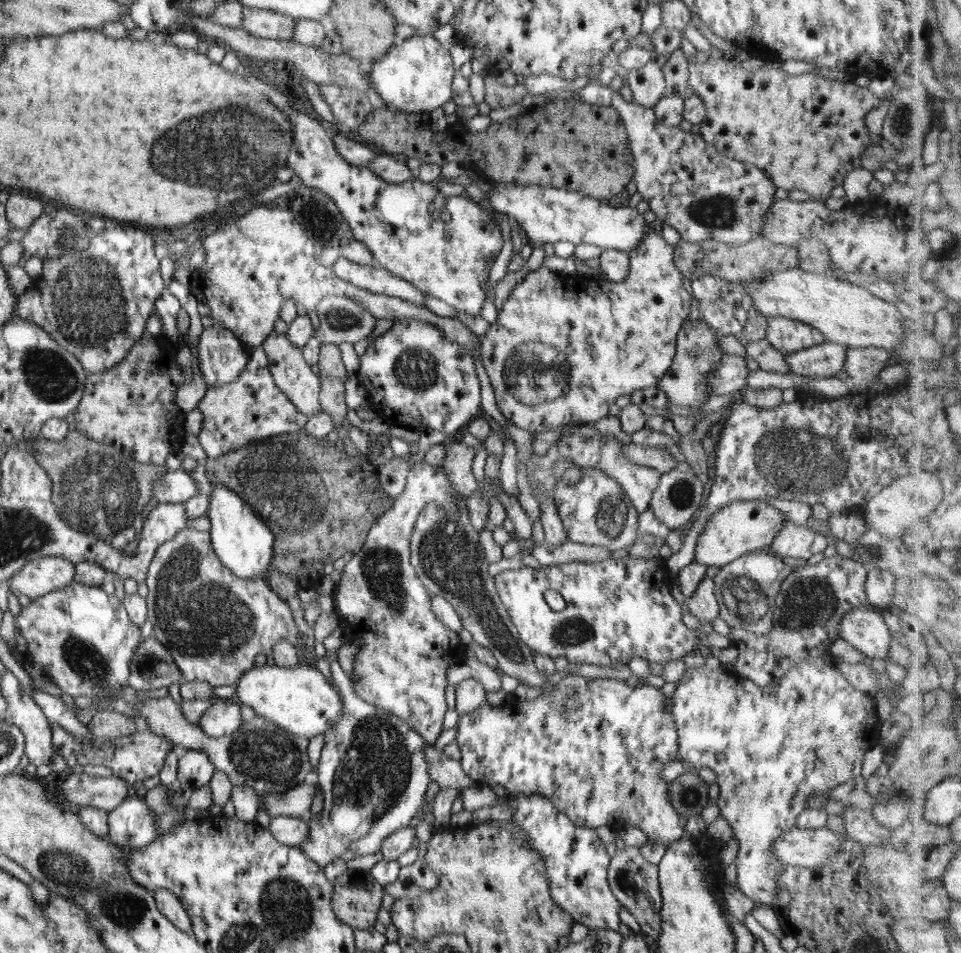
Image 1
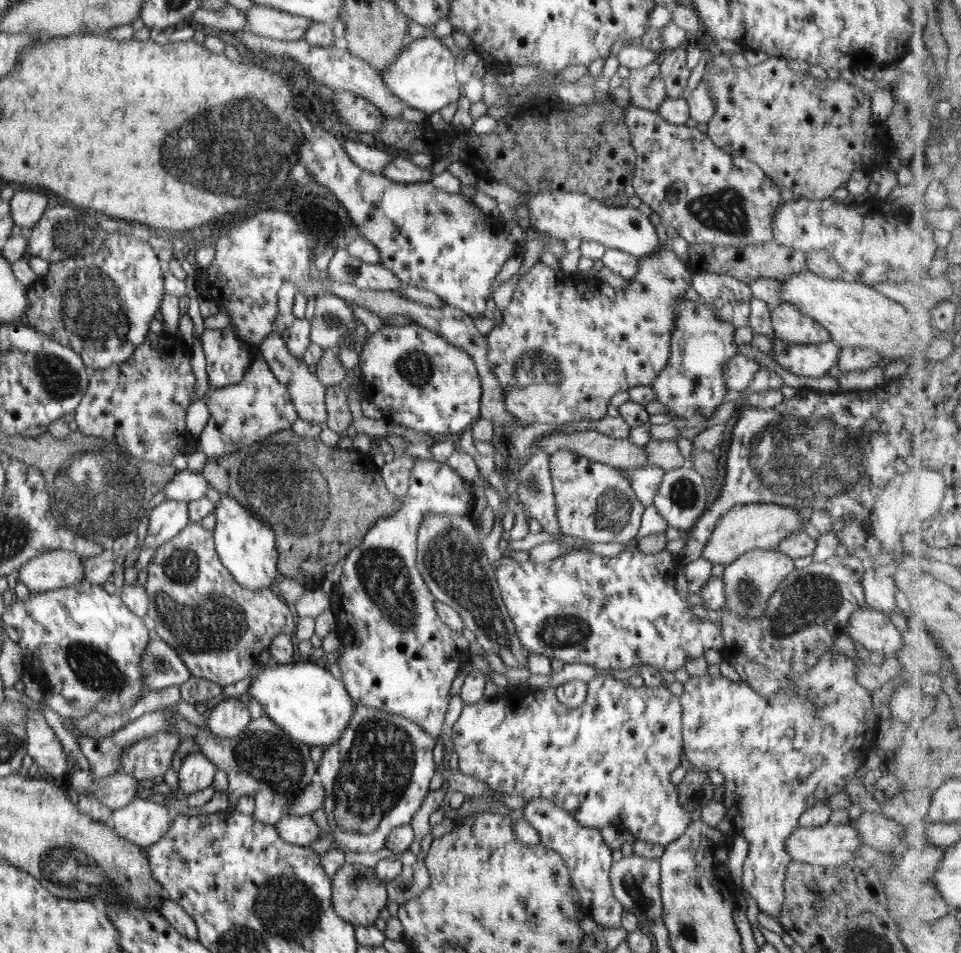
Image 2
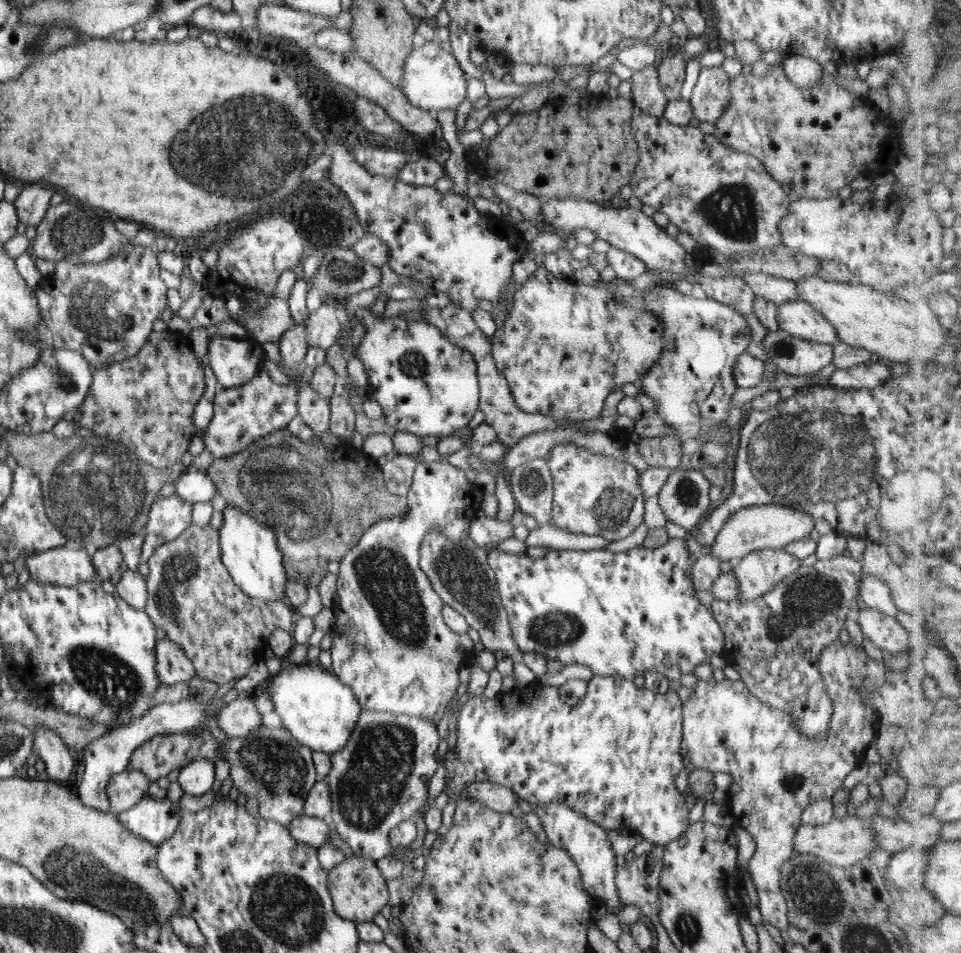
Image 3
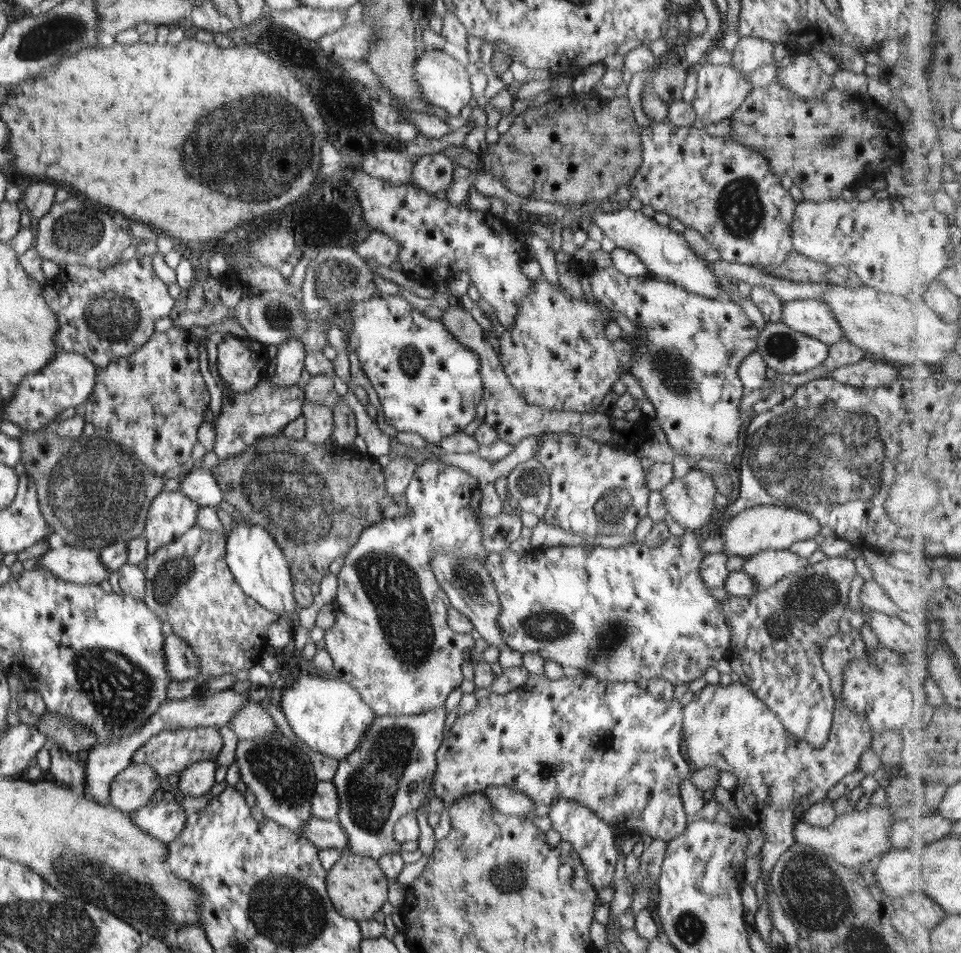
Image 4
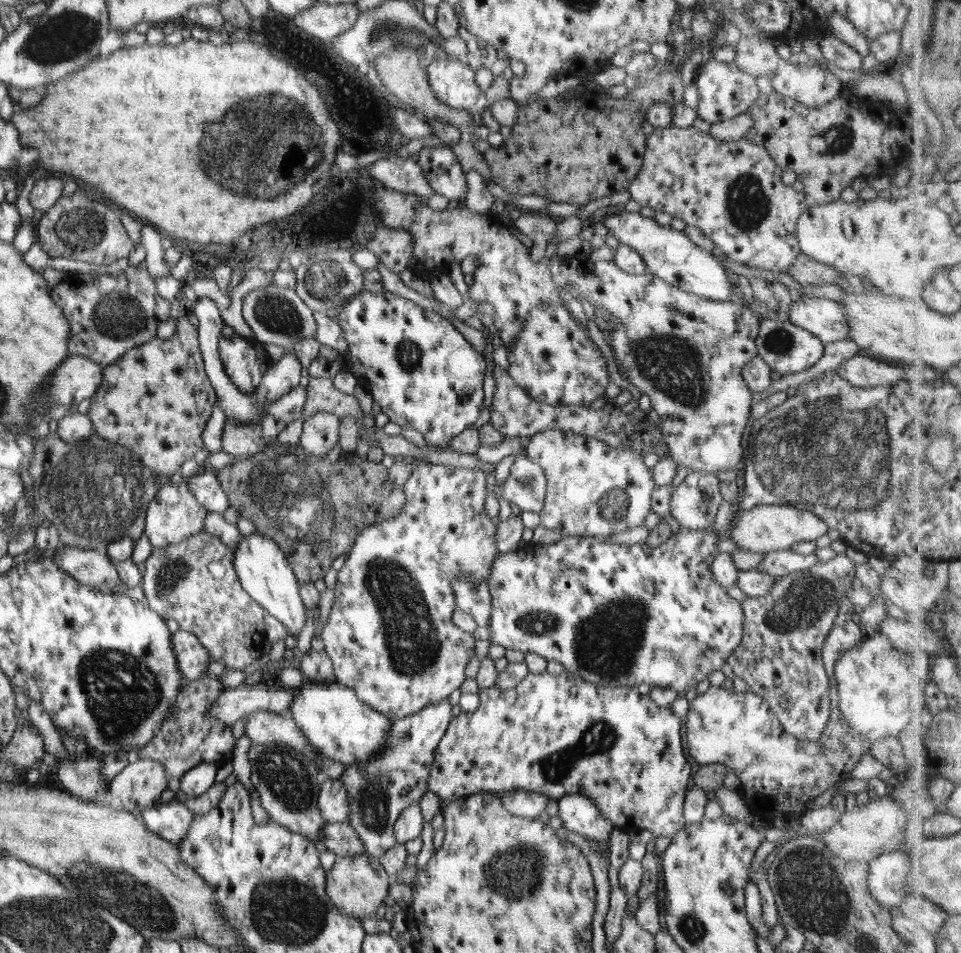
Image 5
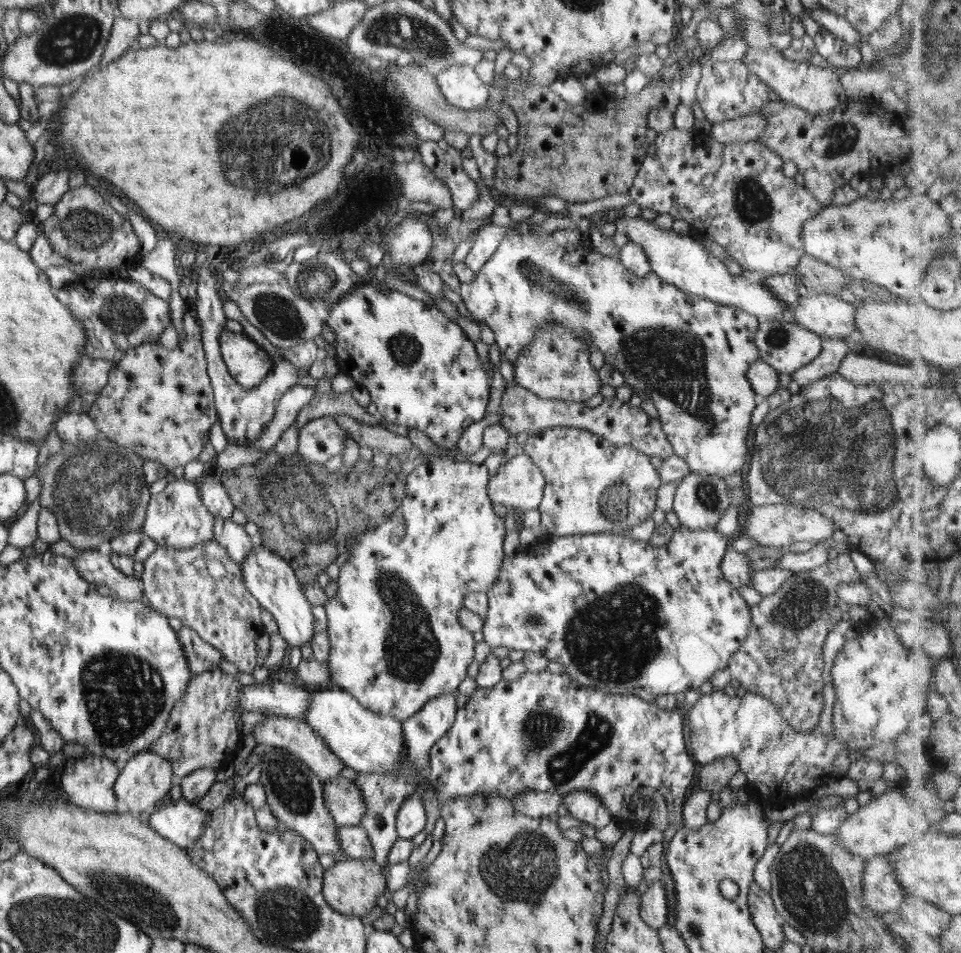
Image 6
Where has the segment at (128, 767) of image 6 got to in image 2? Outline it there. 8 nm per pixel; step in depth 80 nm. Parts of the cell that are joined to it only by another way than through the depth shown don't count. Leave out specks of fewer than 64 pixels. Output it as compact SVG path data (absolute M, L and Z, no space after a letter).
M78 769L69 779L70 788L82 793L92 793L102 804L113 811L124 808L136 796L143 794L141 782L128 773L116 772L106 778L91 778L90 773Z

